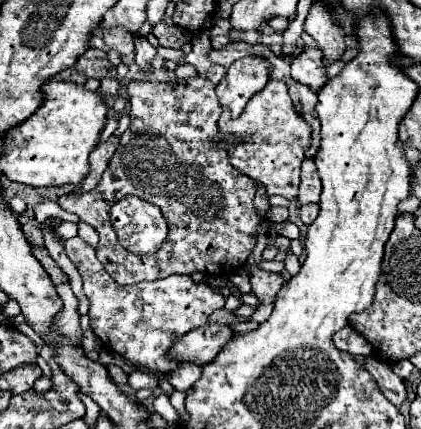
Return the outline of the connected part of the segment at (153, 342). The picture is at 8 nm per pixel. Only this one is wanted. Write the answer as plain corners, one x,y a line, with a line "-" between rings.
81,237
65,239
63,245
67,257
75,263
79,275
83,277
83,291
91,303
87,315
95,335
103,345
107,345
107,349
151,371
165,375
175,371
177,361
167,357
175,339
209,323
209,315
225,305
225,297
219,289
211,289
205,283
193,283
187,275
171,275
151,283
145,281
141,283
141,289
137,285
117,285
95,257
95,249

